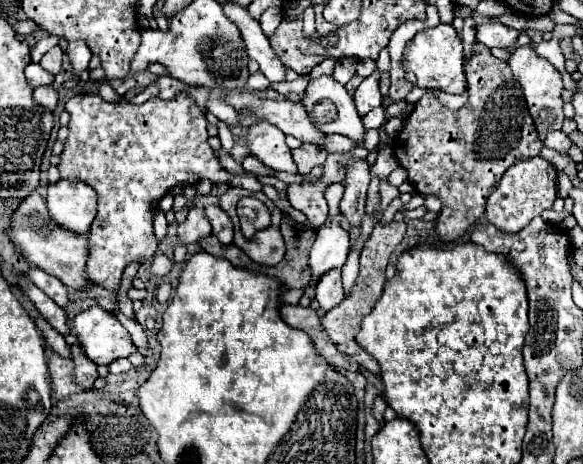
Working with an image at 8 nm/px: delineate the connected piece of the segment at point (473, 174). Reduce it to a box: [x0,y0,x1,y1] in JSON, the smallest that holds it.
[392,44,542,242]

